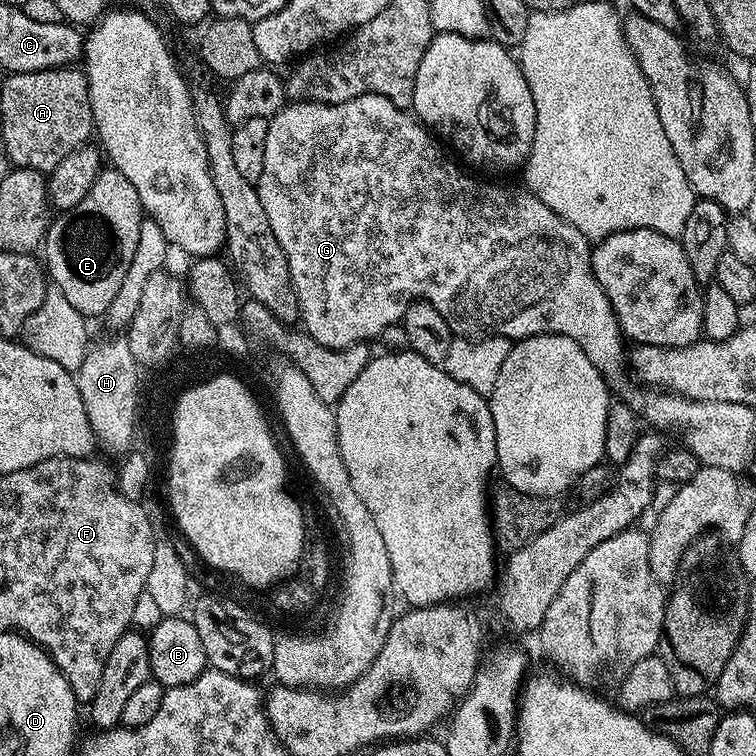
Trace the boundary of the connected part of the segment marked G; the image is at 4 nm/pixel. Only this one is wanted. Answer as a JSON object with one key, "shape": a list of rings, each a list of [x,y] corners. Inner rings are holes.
{"shape":[[[362,94],[358,98],[350,98],[350,102],[338,102],[337,104],[319,104],[318,102],[310,102],[309,100],[301,100],[299,102],[285,103],[284,107],[268,120],[268,129],[266,130],[266,159],[262,166],[262,178],[258,178],[255,187],[258,198],[261,199],[262,207],[266,210],[267,221],[274,232],[274,237],[278,238],[278,243],[282,246],[282,251],[289,260],[290,278],[293,282],[293,288],[297,292],[298,306],[300,307],[299,323],[302,325],[303,331],[309,336],[314,337],[322,346],[330,346],[331,348],[345,348],[346,346],[354,346],[355,344],[363,344],[365,342],[375,341],[382,334],[382,330],[386,330],[386,326],[394,326],[401,323],[409,306],[418,300],[424,300],[430,306],[434,306],[438,310],[438,314],[442,314],[442,318],[448,320],[448,325],[452,331],[453,337],[481,338],[485,336],[506,336],[509,340],[515,342],[525,340],[528,336],[537,336],[538,334],[562,334],[566,338],[574,338],[574,342],[578,342],[582,346],[582,350],[586,350],[586,354],[594,362],[594,366],[608,381],[609,385],[616,387],[618,385],[626,385],[628,380],[624,377],[626,374],[626,348],[624,352],[624,344],[626,345],[626,337],[620,330],[620,323],[614,314],[614,310],[610,304],[610,298],[606,298],[606,294],[602,290],[602,286],[598,282],[598,278],[594,278],[594,270],[592,269],[592,249],[587,236],[584,236],[575,228],[570,226],[570,222],[566,222],[558,214],[554,214],[554,210],[550,210],[550,206],[546,206],[546,202],[542,202],[533,192],[520,188],[503,188],[500,184],[487,184],[484,180],[475,180],[472,176],[467,176],[442,149],[438,143],[437,137],[433,135],[429,129],[425,128],[411,111],[394,106],[388,98],[382,98],[376,94]]]}

